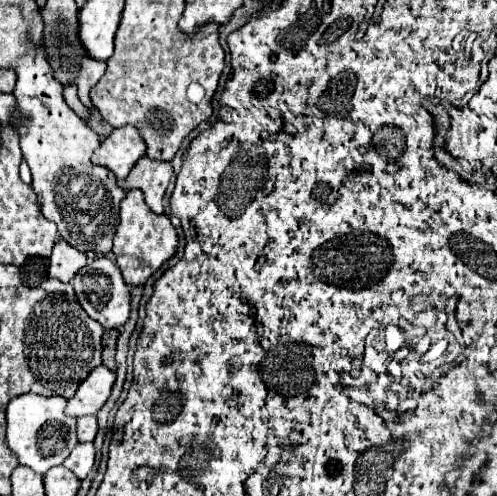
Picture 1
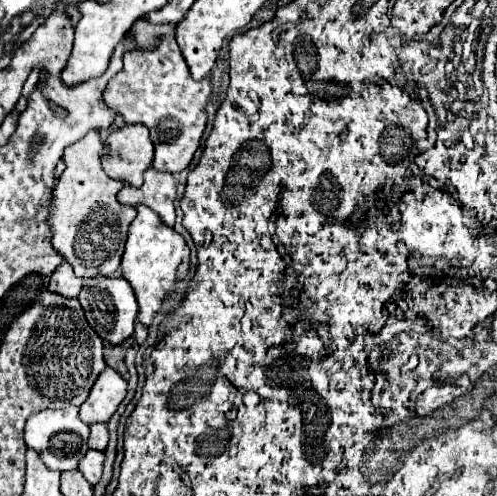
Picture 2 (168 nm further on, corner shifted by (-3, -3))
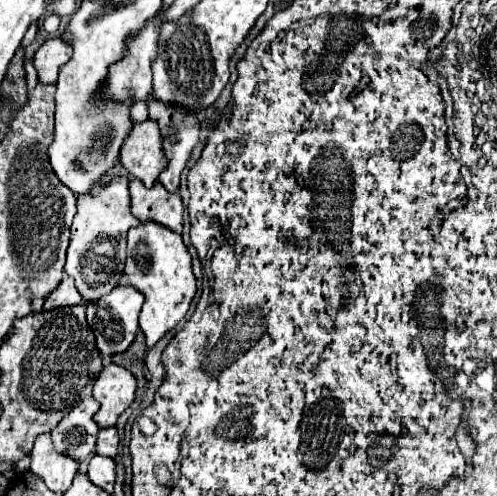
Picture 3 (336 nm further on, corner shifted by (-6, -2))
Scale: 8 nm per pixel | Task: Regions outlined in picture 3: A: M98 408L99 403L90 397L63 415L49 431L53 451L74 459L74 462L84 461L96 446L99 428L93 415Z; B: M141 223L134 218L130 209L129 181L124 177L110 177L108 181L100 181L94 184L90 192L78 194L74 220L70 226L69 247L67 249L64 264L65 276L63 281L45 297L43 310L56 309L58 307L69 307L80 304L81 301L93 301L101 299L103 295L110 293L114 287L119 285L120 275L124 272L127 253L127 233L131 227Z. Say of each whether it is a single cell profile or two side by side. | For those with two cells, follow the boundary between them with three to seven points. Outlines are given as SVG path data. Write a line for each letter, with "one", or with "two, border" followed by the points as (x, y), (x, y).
A: one
B: two, border (66, 275), (73, 280), (83, 299)

